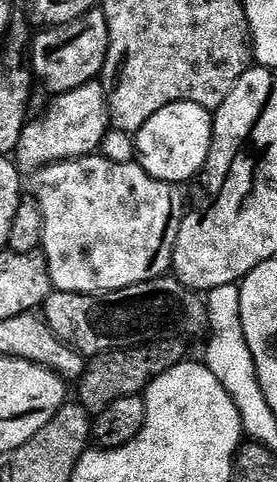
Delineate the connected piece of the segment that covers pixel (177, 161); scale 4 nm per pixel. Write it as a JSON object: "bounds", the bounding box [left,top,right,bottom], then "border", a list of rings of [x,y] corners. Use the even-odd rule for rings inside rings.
{"bounds":[134,103,213,184],"border":[[[170,103],[164,107],[156,107],[155,112],[134,132],[135,151],[139,166],[145,169],[145,173],[156,176],[163,183],[174,184],[176,182],[174,171],[183,171],[196,163],[199,169],[206,167],[207,158],[211,152],[213,142],[213,115],[210,110],[196,103]]]}

